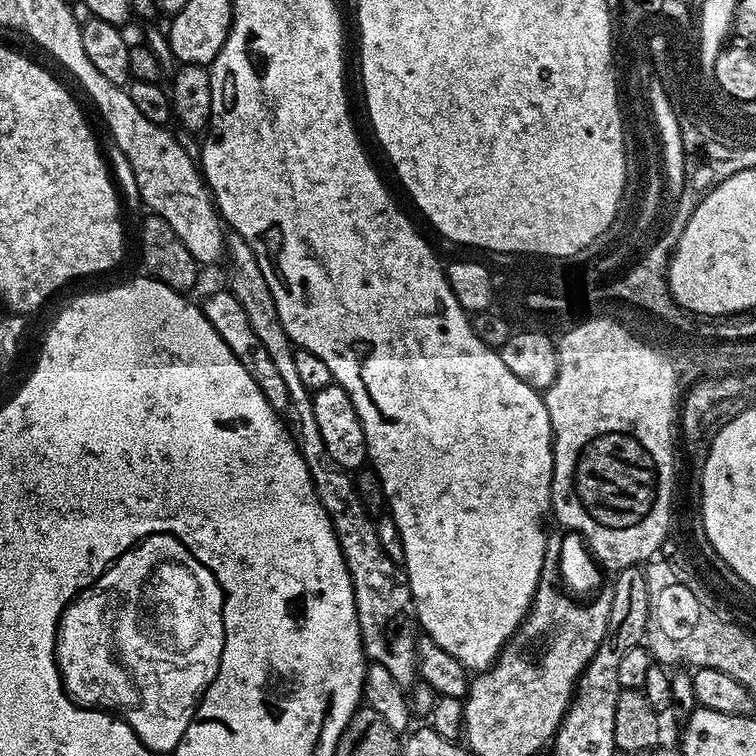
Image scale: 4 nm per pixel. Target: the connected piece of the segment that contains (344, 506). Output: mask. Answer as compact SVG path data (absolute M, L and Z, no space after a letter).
M295 378L289 381L287 394L290 397L290 406L286 413L287 425L300 445L300 453L310 470L315 492L319 494L319 500L334 526L343 561L350 572L365 657L385 667L401 689L411 689L418 678L418 626L407 573L382 549L375 521L358 498L353 477L343 468L339 468L327 453L326 444L315 421L312 394Z

